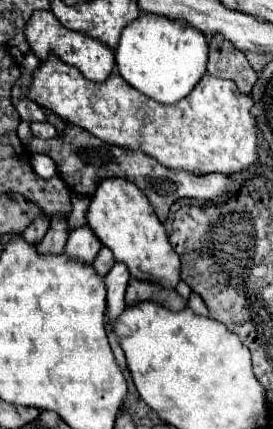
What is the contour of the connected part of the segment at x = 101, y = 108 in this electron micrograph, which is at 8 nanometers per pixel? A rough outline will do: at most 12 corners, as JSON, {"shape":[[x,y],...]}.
{"shape":[[49,54],[27,96],[167,168],[257,162],[253,100],[205,74],[159,104]]}

